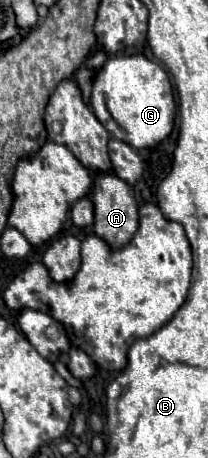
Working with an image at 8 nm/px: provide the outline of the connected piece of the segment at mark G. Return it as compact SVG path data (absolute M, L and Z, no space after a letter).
M144 55L110 57L94 79L94 91L102 93L104 107L124 131L124 143L144 149L154 147L172 133L174 127L174 93L168 73Z

